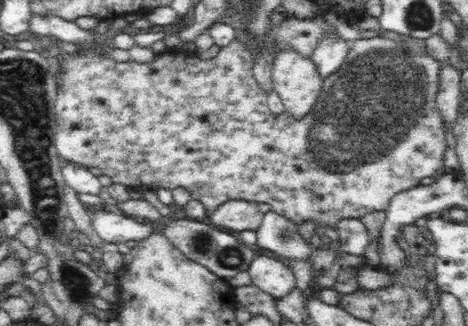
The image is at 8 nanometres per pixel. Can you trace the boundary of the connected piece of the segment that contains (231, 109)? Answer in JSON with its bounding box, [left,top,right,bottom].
[53,29,448,229]

